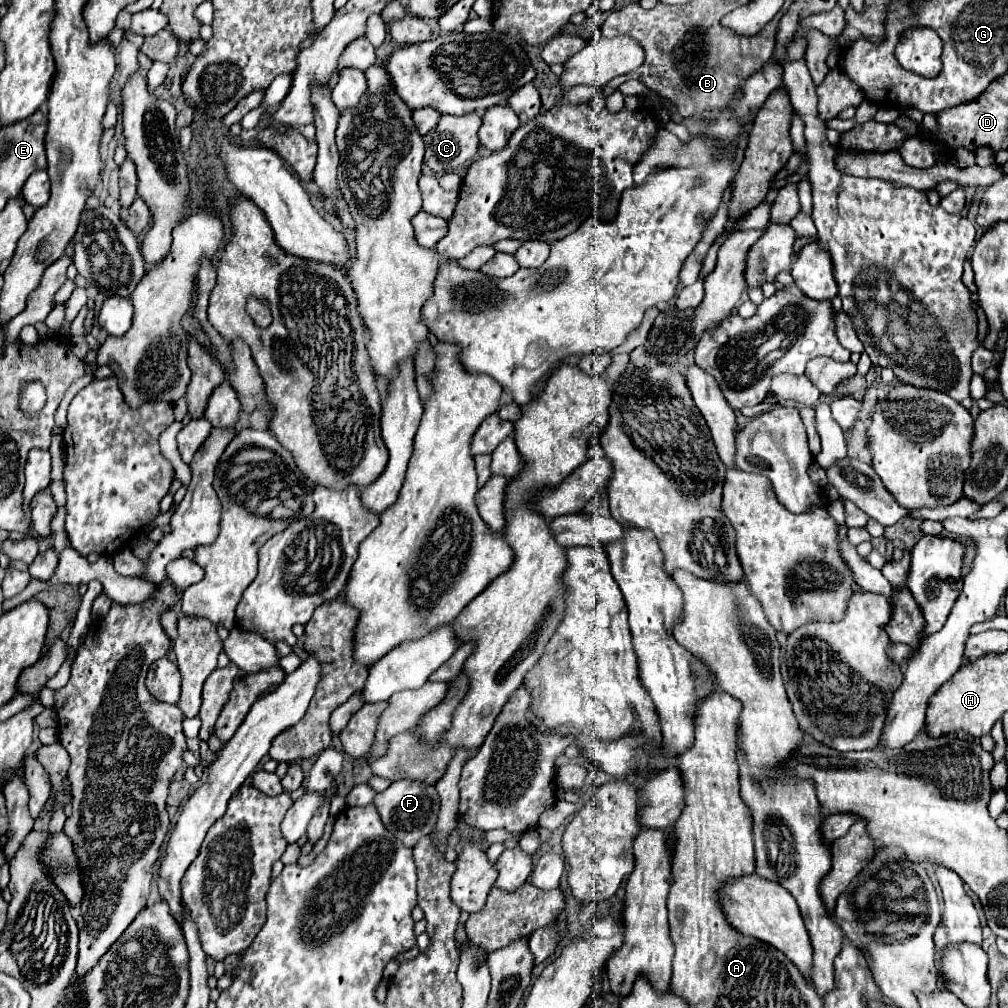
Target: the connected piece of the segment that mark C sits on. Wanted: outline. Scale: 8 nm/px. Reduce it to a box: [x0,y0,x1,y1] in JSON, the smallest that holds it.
[424,114,482,174]

